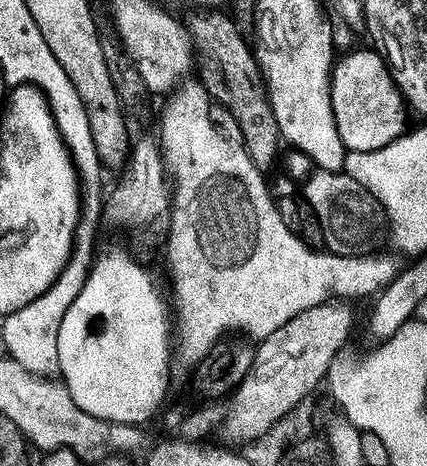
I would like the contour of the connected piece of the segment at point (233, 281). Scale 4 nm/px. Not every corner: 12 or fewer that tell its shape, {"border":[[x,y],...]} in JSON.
{"border":[[204,83],[164,100],[176,358],[260,341],[396,254],[287,229]]}

